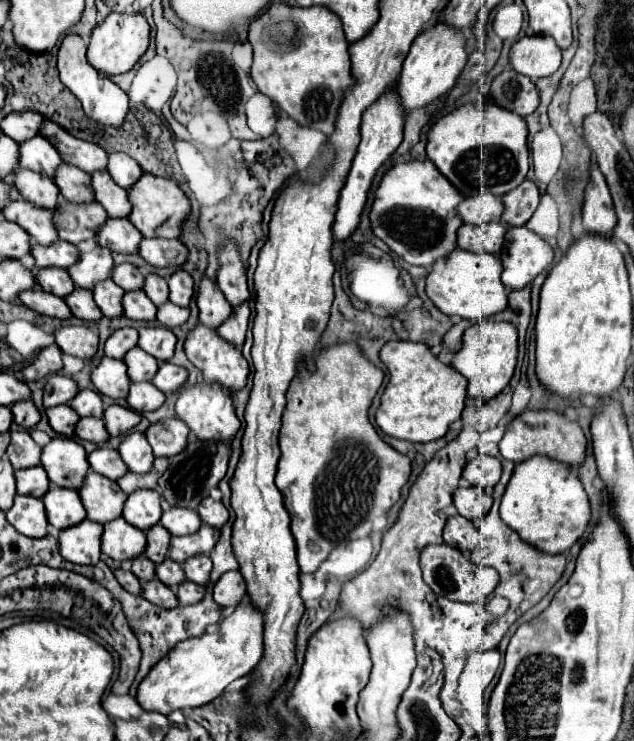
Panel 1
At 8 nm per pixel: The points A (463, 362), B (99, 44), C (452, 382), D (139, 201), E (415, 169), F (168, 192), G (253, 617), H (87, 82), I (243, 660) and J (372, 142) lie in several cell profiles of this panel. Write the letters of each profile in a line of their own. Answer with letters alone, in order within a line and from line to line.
A
B
C
D F
E
G I
H
J

